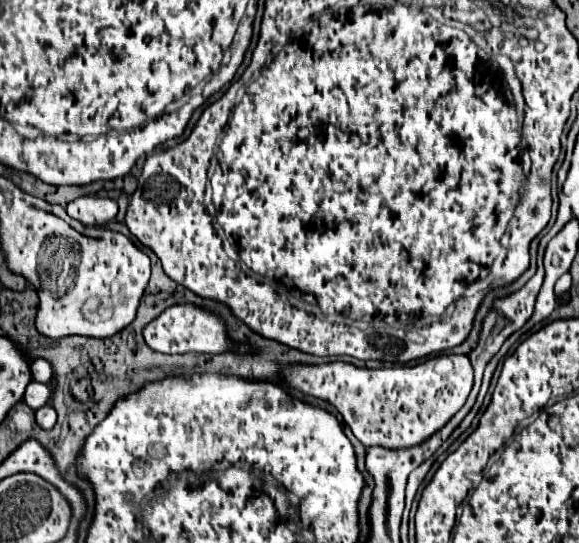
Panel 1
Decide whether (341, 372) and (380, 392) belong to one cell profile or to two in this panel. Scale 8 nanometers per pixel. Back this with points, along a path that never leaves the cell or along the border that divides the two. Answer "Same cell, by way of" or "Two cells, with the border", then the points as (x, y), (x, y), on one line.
Same cell, by way of (361, 380)

